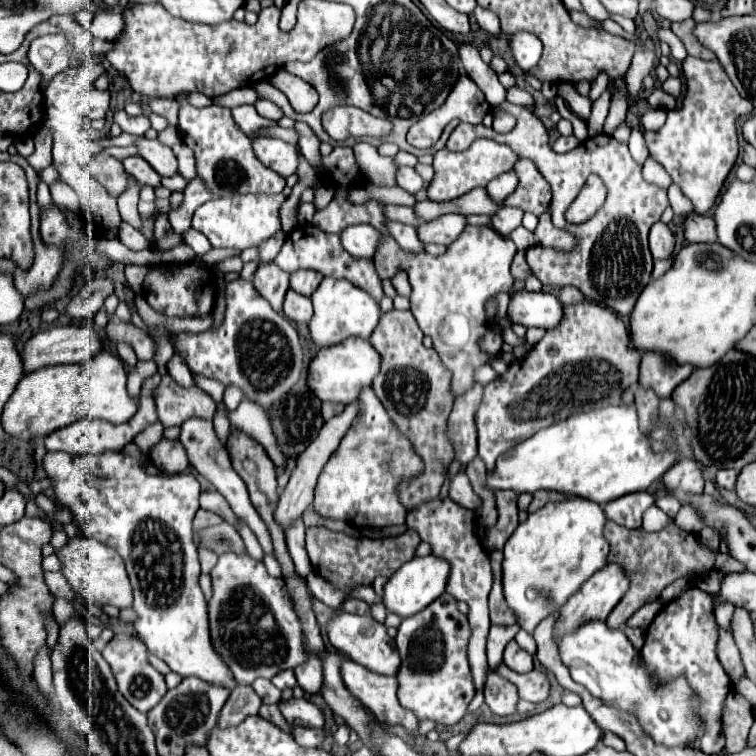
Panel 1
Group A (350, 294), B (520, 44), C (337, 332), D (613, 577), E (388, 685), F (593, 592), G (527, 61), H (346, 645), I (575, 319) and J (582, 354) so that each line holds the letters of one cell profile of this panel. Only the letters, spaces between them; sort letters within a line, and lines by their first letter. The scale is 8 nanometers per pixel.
A C
B G
D F
E
H
I J

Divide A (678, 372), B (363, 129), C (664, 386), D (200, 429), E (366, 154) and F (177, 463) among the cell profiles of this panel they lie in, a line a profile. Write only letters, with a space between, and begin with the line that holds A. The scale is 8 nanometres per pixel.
A C
B
D
E
F

